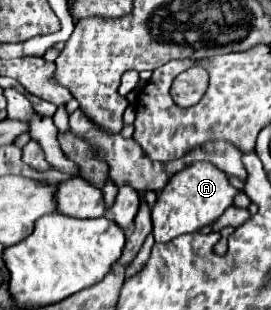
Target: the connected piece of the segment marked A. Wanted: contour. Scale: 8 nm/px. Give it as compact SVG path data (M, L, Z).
M194 162L188 168L176 172L164 190L158 194L156 204L152 206L152 224L154 224L154 238L156 242L170 242L180 234L198 232L204 226L214 224L222 212L232 206L236 194L243 191L230 186L228 176L220 172L214 164L208 162Z

